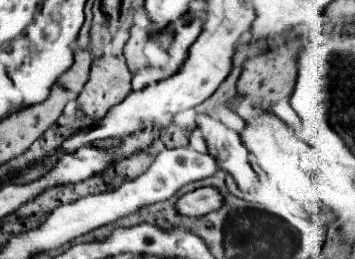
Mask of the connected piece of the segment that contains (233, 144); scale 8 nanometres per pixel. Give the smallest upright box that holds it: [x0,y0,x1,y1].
[196,113,256,191]

